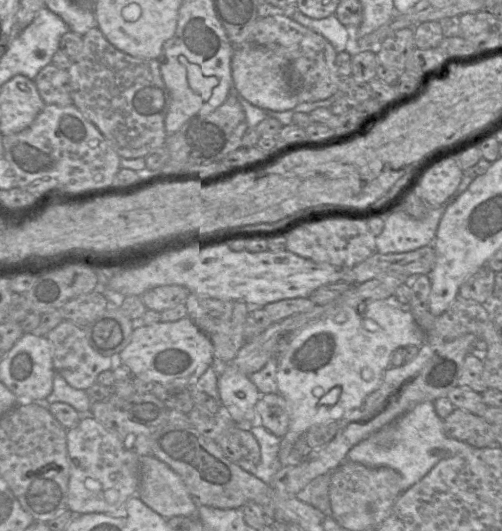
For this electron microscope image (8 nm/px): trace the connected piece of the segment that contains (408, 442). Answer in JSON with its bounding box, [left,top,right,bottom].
[346,401,472,491]

